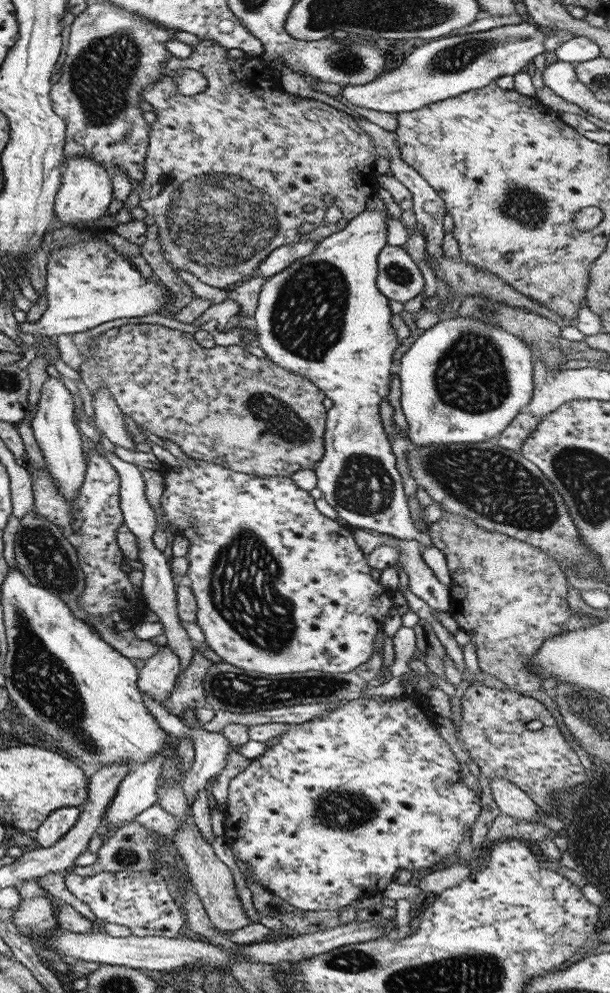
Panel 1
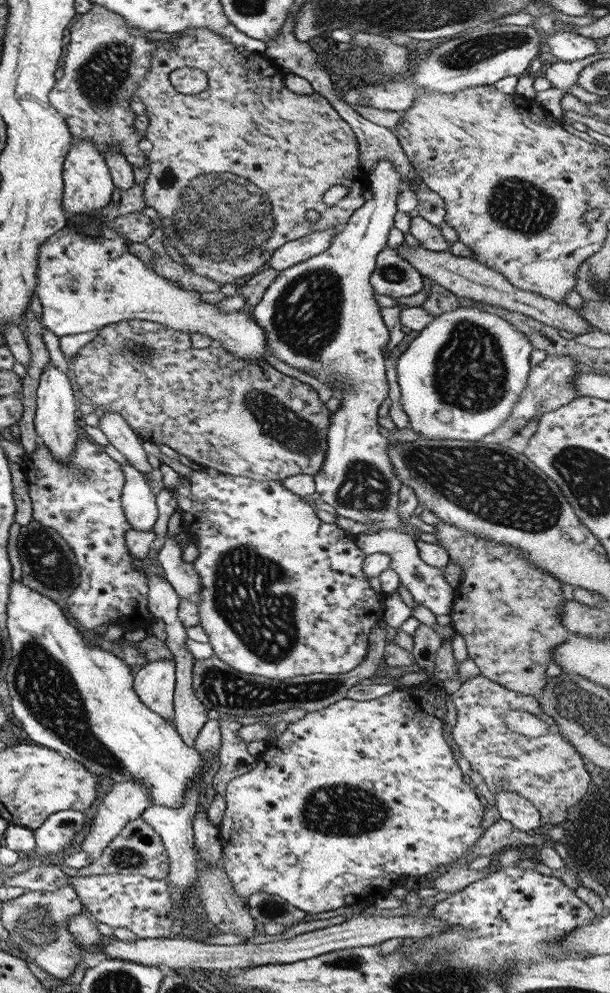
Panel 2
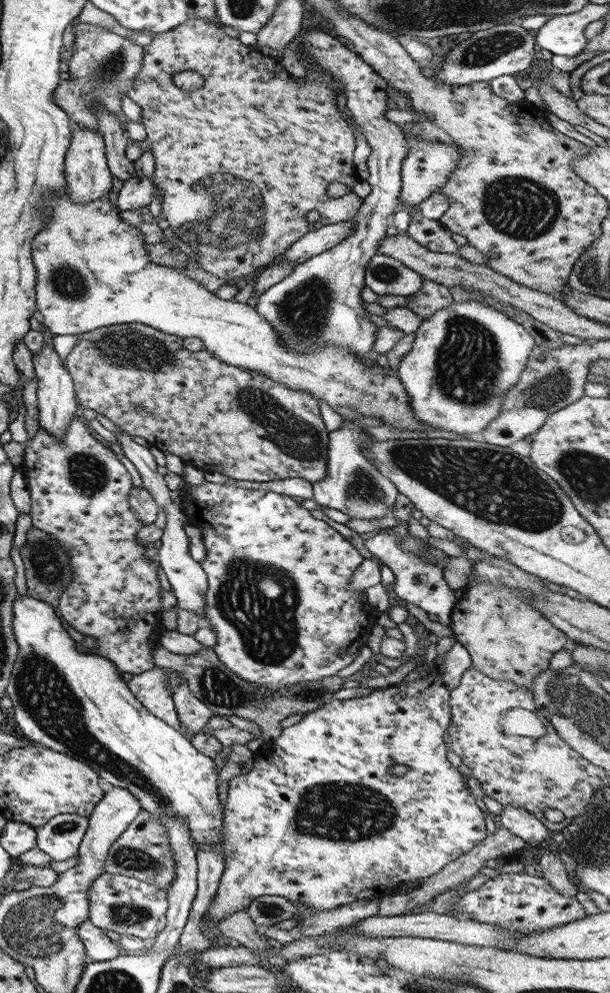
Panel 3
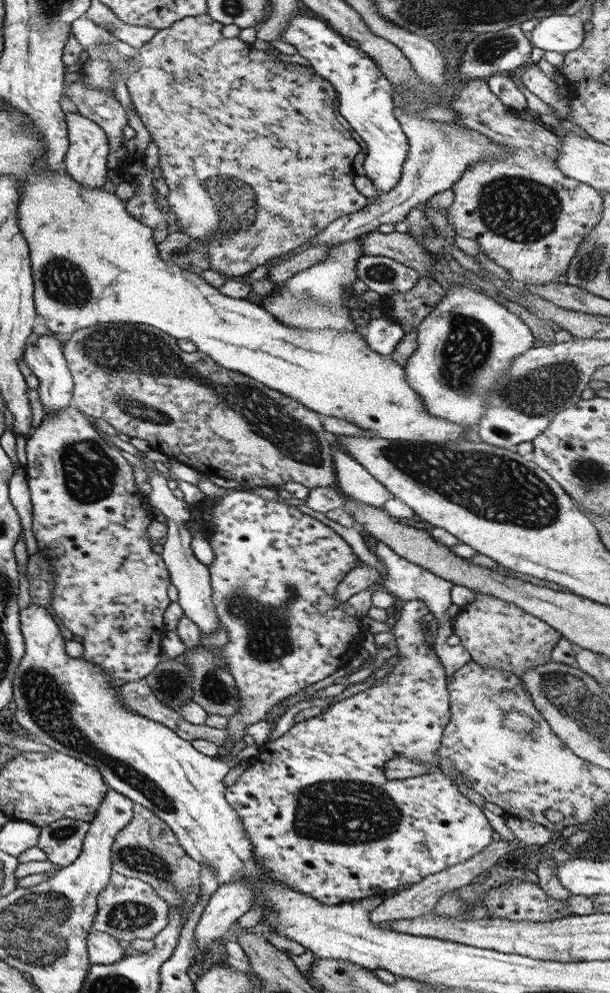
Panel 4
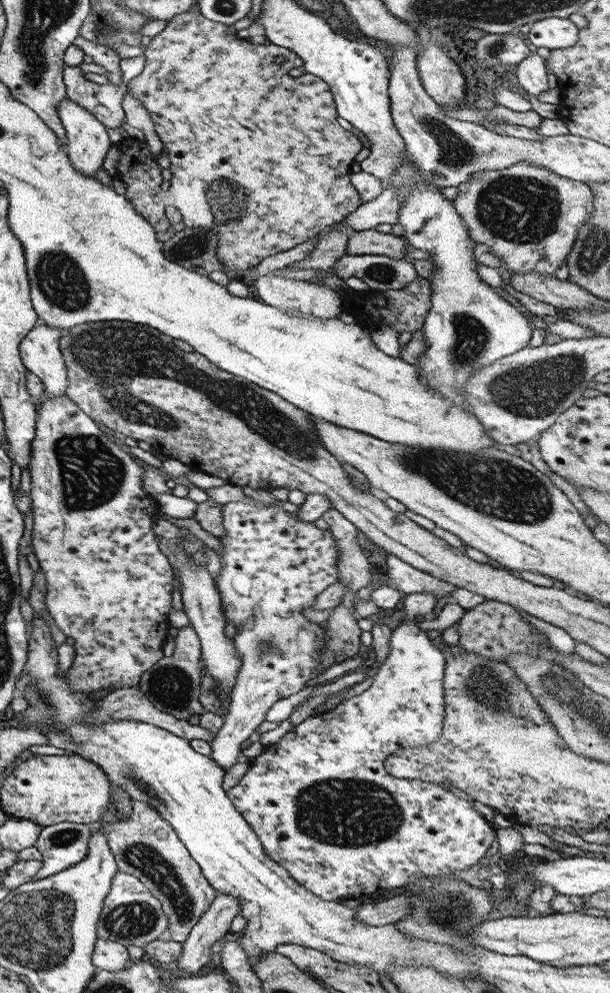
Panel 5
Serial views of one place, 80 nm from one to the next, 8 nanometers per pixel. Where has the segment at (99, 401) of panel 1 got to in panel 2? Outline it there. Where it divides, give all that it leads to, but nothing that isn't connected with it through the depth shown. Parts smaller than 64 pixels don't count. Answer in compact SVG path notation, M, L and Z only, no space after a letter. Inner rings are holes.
M103 411L98 418L98 428L107 438L109 444L114 446L125 458L126 461L142 474L150 489L161 487L155 486L147 479L147 474L151 471L147 463L147 454L143 451L137 435L129 428L129 425L123 420L123 417L111 411Z

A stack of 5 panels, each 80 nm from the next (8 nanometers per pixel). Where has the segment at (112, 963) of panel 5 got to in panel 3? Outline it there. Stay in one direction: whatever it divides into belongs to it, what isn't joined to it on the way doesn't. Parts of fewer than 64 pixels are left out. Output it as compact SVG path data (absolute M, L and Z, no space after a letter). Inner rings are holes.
M88 918L75 927L75 932L86 954L95 962L103 962L122 953L117 943L112 942L104 930L93 926Z

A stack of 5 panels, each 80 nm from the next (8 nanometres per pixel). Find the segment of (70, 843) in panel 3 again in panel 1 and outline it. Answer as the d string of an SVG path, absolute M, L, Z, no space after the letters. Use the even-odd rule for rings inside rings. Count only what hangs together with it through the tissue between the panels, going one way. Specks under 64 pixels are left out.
M64 806L52 810L33 832L35 842L41 848L47 848L67 834L77 820L80 809L74 806Z

